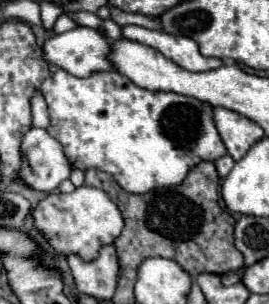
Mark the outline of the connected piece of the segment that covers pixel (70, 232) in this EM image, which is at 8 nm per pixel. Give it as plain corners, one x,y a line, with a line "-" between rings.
80,186
70,194
48,194
32,210
36,228
44,232
56,254
82,254
82,258
94,258
98,246
112,244
122,232
122,214
118,206
108,198
104,190

